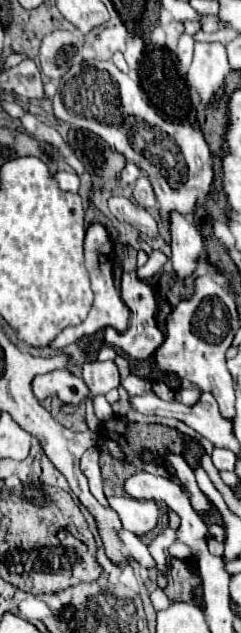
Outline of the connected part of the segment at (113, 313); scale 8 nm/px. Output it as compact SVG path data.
M90 225L88 231L86 231L86 239L84 239L84 251L86 251L86 267L88 267L88 273L90 273L90 279L92 279L92 291L94 291L94 305L88 313L88 317L80 323L80 325L74 325L74 327L66 327L54 341L52 341L52 347L54 349L62 349L70 343L74 343L76 339L84 337L84 335L92 335L104 327L114 327L118 331L124 331L128 327L128 307L124 305L124 301L120 299L120 293L116 291L114 287L114 281L112 281L112 265L110 265L110 253L112 253L112 243L108 239L108 233L102 225Z

